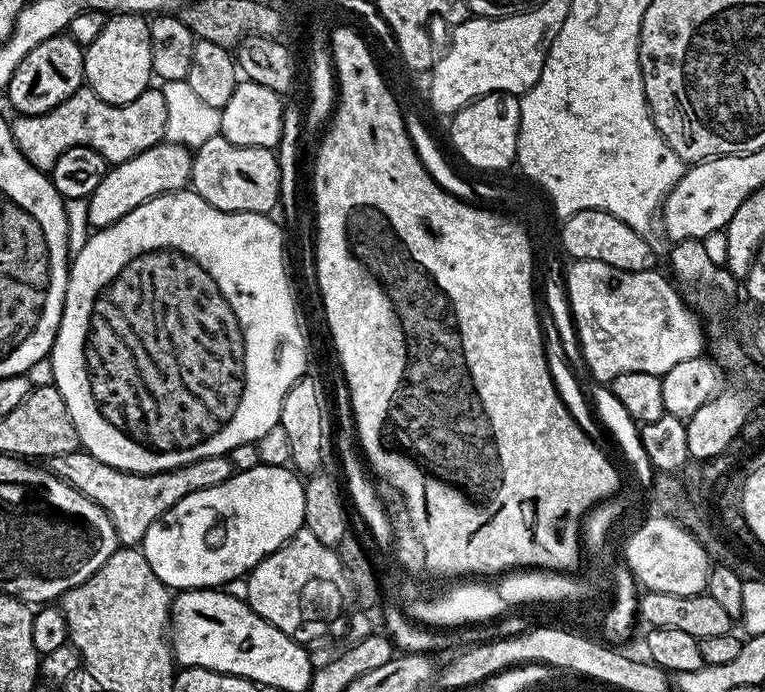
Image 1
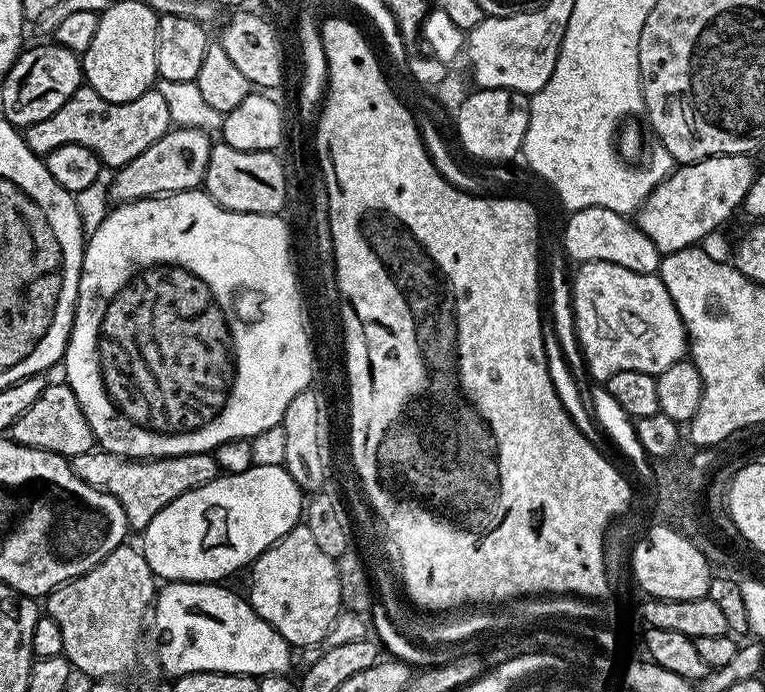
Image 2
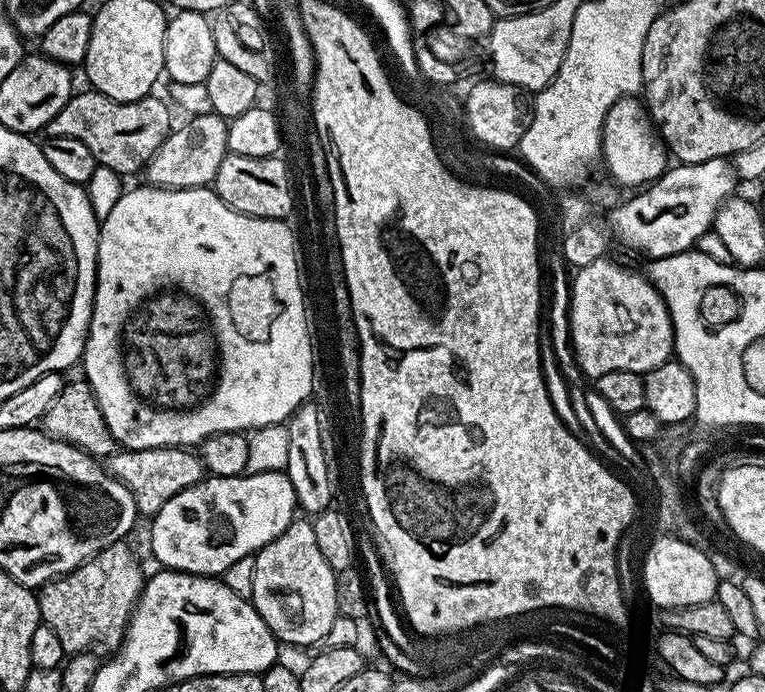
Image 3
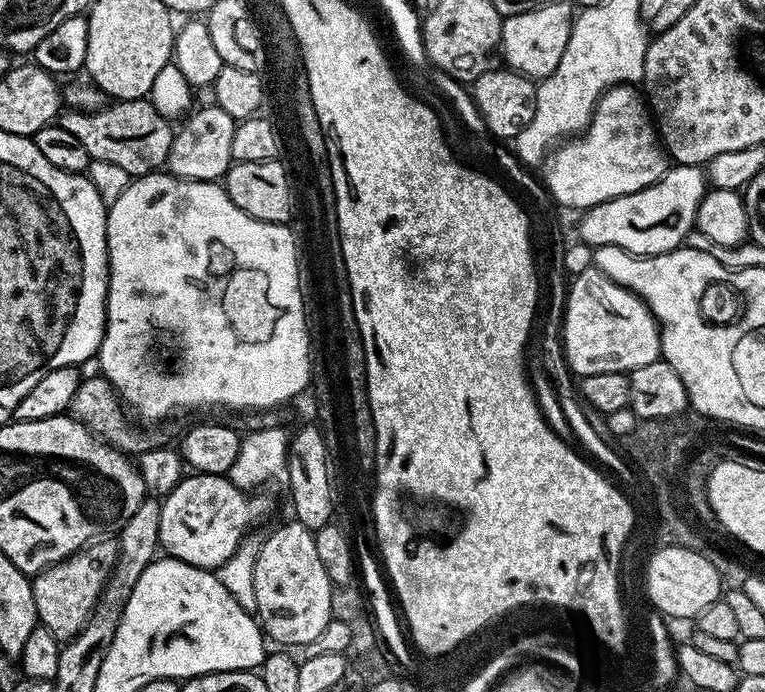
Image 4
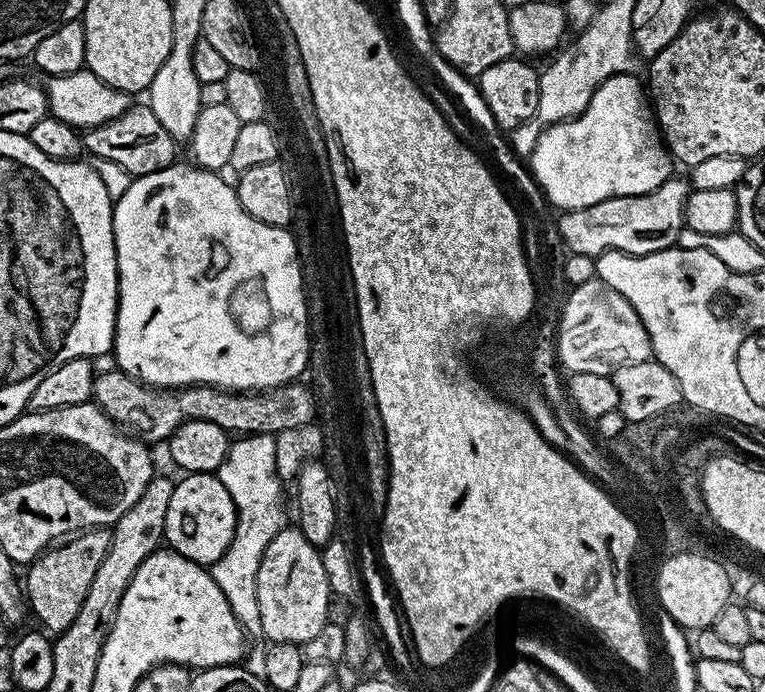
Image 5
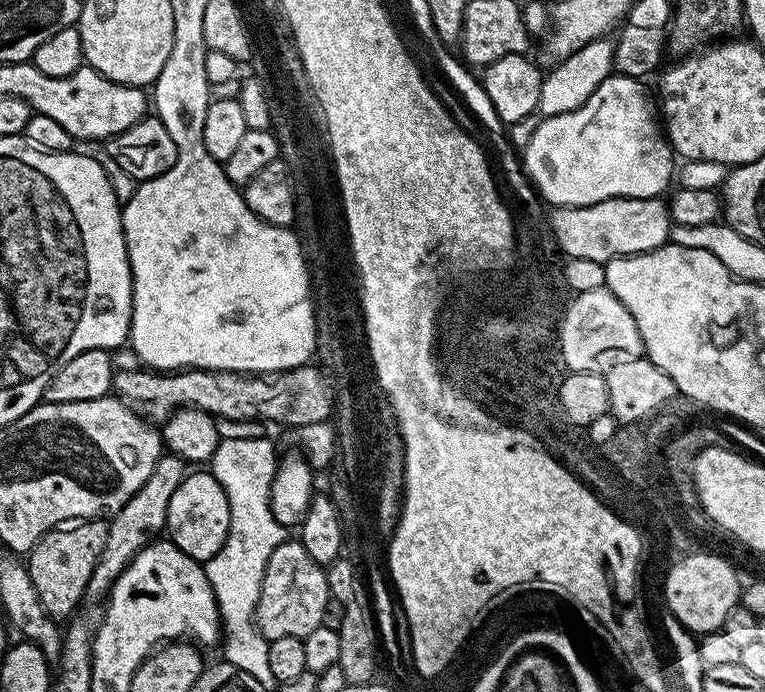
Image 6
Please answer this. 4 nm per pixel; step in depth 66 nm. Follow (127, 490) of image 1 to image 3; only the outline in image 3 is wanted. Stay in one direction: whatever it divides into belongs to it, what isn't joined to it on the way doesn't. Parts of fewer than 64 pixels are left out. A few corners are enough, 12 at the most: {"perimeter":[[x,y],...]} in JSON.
{"perimeter":[[191,447],[117,450],[107,471],[154,518],[205,479]]}

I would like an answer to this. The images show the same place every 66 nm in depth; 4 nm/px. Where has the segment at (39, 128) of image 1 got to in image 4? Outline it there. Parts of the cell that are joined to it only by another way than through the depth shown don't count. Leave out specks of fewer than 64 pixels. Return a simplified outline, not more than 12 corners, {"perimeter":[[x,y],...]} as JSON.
{"perimeter":[[148,98],[68,110],[89,161],[129,178],[167,165],[173,125]]}

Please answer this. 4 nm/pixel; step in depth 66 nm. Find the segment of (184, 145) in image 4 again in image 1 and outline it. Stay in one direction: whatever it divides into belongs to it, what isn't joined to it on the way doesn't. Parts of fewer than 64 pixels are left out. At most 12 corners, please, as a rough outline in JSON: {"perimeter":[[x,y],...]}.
{"perimeter":[[164,140],[109,167],[87,199],[106,228],[183,191],[189,147]]}

